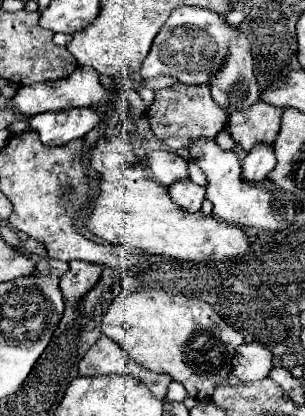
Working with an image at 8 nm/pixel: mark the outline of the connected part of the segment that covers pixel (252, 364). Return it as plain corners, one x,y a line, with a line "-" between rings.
244,342
236,348
232,366
232,374
240,382
262,380
274,368
274,354
260,342

